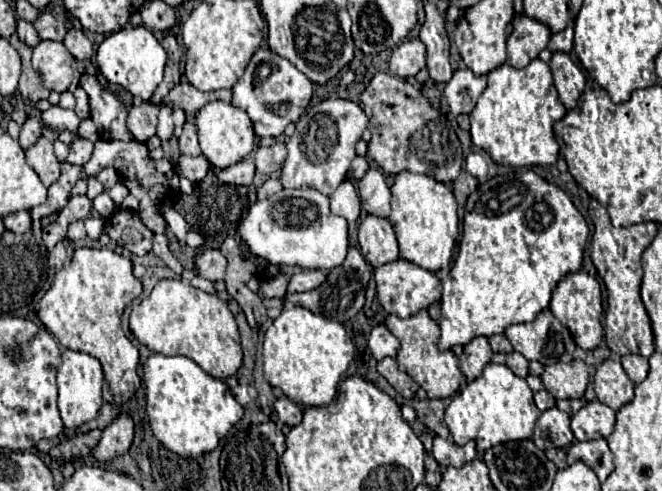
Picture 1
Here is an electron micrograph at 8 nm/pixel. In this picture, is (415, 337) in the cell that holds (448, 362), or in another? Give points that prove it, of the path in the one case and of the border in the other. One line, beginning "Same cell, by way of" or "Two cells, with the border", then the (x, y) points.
Same cell, by way of (448, 358), (422, 365)

